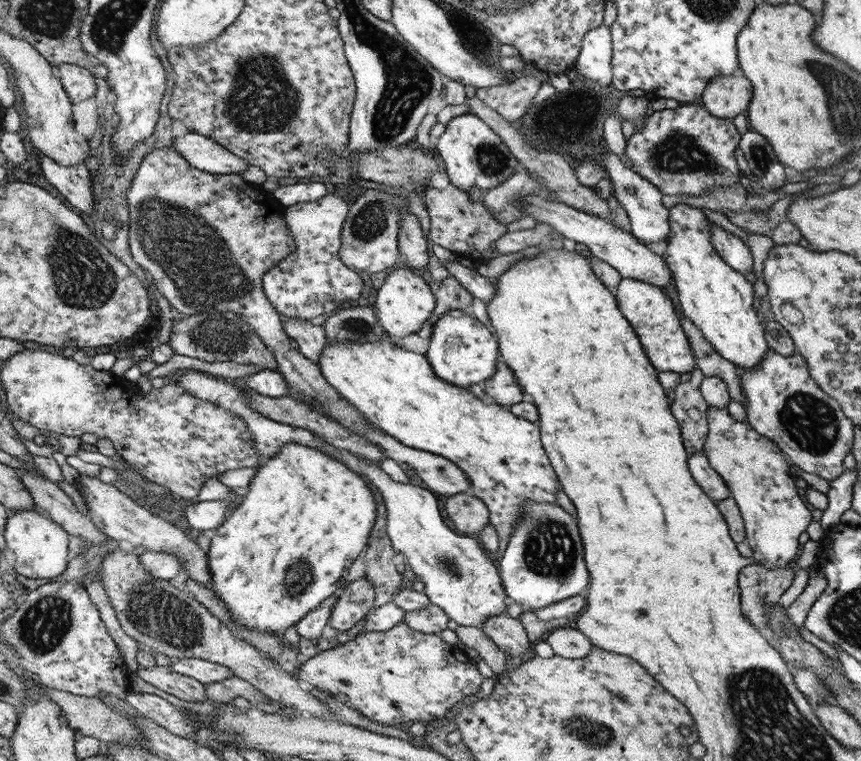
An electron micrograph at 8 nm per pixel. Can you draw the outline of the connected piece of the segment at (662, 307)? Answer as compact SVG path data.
M623 278L618 288L617 300L622 312L630 316L630 324L638 328L638 336L642 336L641 344L659 372L692 372L697 367L692 345L684 328L681 327L679 315L674 310L672 300L664 294L658 285L648 284L632 278Z

